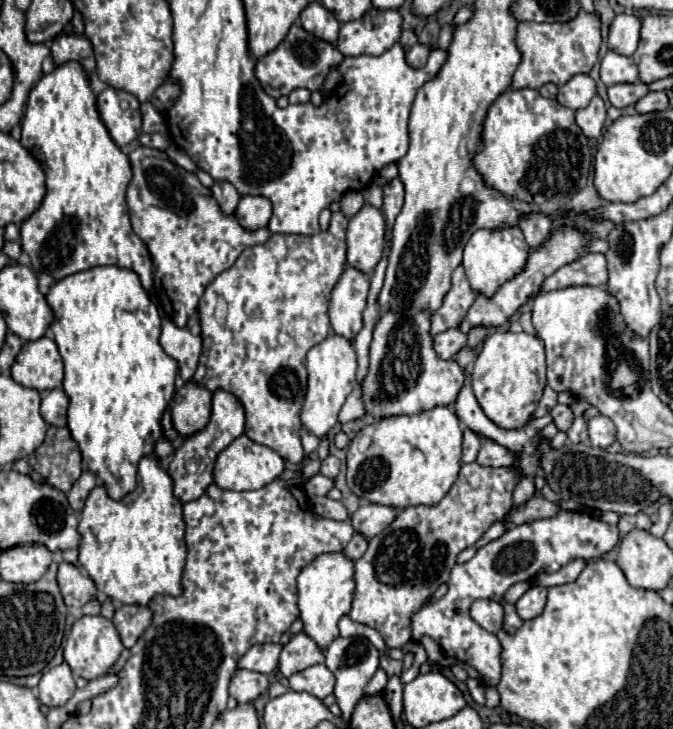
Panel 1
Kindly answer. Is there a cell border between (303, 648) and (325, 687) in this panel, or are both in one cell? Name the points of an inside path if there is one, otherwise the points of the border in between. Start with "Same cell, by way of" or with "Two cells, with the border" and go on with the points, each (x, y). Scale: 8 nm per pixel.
Two cells, with the border (285, 680), (312, 665), (324, 662)

